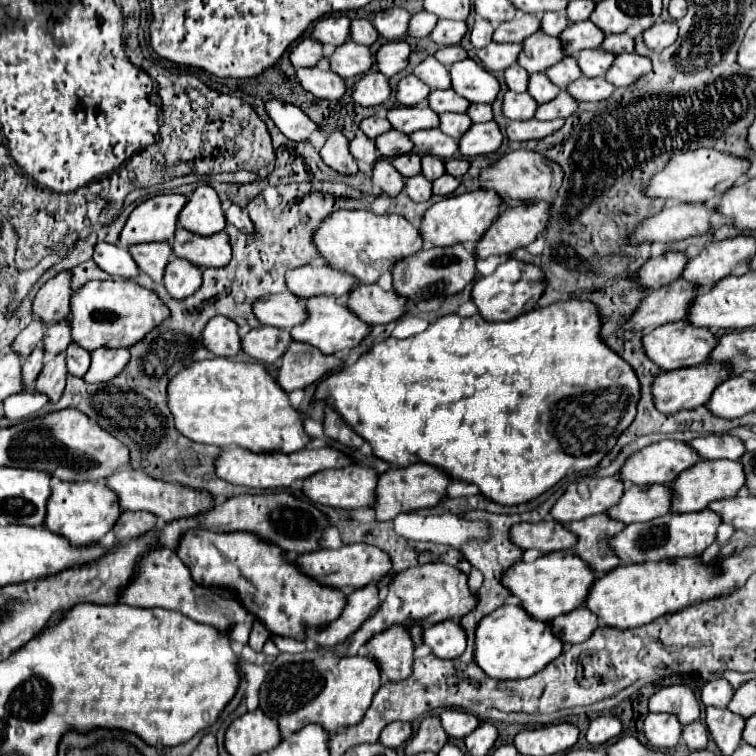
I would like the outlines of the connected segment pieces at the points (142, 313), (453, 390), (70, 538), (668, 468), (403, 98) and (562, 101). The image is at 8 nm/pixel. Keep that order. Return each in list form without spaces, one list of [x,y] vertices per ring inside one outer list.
[[[91,280],[71,294],[69,308],[71,340],[85,350],[95,350],[99,346],[129,348],[167,318],[167,308],[159,302],[157,294],[129,280]]]
[[[567,300],[545,308],[535,308],[509,322],[487,322],[479,314],[471,318],[449,314],[431,322],[421,334],[409,336],[405,340],[387,338],[383,342],[375,342],[371,350],[365,352],[355,364],[333,372],[329,378],[317,384],[315,402],[321,400],[325,404],[331,404],[335,412],[339,412],[339,416],[347,422],[347,426],[351,426],[363,440],[371,444],[371,452],[375,458],[393,464],[395,468],[407,468],[417,462],[431,464],[443,470],[451,480],[475,484],[479,492],[491,502],[517,506],[547,492],[567,472],[591,470],[601,462],[601,458],[615,446],[619,434],[635,418],[635,406],[639,402],[639,380],[635,378],[635,372],[631,370],[631,366],[627,366],[627,362],[623,362],[617,354],[611,354],[611,350],[607,350],[607,346],[599,342],[599,318],[595,318],[595,306],[591,306],[591,302]]]
[[[53,482],[51,496],[47,500],[47,518],[43,526],[53,532],[63,536],[73,548],[85,548],[97,544],[117,522],[121,510],[115,494],[107,490],[103,484],[93,484],[93,482]]]
[[[663,440],[629,456],[617,478],[623,482],[667,484],[679,470],[693,466],[697,460],[685,442]]]
[[[413,74],[405,76],[399,84],[397,84],[397,94],[395,100],[399,106],[417,106],[417,104],[425,104],[427,94],[431,90],[427,90],[427,86],[423,86],[423,82],[419,82]]]
[[[559,92],[557,98],[553,98],[547,104],[541,104],[535,112],[537,120],[555,120],[555,118],[569,118],[577,110],[575,98],[571,98],[567,92]]]

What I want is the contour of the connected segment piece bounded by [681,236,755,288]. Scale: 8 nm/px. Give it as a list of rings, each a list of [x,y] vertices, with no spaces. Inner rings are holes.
[[[735,236],[721,242],[709,242],[683,270],[683,278],[697,288],[707,288],[729,276],[735,266],[751,262],[755,256],[753,236]]]

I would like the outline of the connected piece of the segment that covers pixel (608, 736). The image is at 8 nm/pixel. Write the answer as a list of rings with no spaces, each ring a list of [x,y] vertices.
[[[601,716],[601,718],[595,718],[589,724],[589,730],[587,730],[585,738],[587,738],[589,744],[601,746],[601,744],[611,742],[619,734],[621,734],[621,722],[619,722],[619,718],[617,716]]]

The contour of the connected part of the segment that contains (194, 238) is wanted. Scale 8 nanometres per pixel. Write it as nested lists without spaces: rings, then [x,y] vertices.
[[[177,226],[171,250],[177,258],[183,258],[197,268],[223,268],[231,260],[229,238],[223,232],[213,236],[199,236]]]

